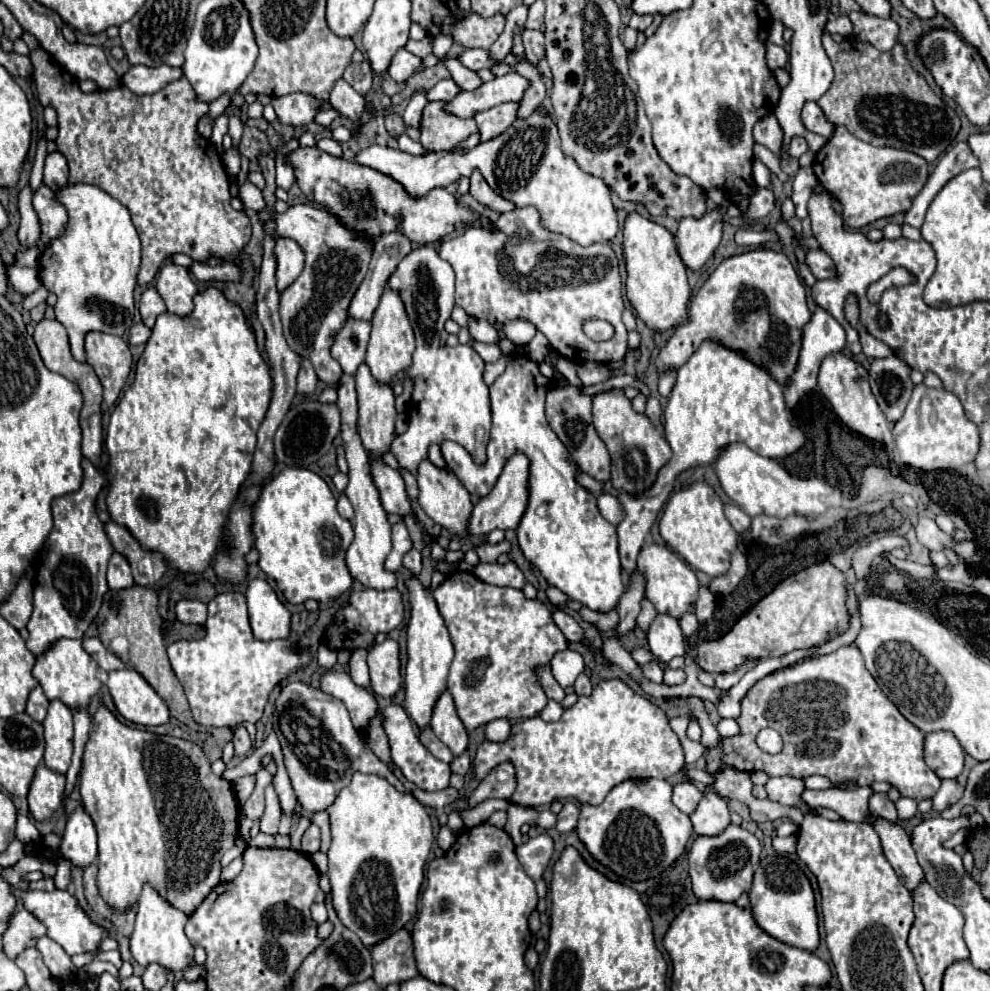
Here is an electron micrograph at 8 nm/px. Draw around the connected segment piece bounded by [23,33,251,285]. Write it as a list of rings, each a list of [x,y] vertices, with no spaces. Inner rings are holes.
[[[25,33],[23,41],[31,49],[29,57],[35,67],[33,79],[39,91],[39,101],[43,107],[55,107],[59,117],[57,147],[69,161],[69,183],[87,183],[103,189],[113,199],[121,201],[133,217],[133,225],[137,227],[143,247],[141,269],[137,275],[139,285],[147,285],[155,277],[165,257],[173,253],[185,253],[197,261],[217,255],[225,261],[239,263],[239,249],[247,243],[249,235],[235,233],[251,233],[251,221],[245,211],[235,211],[229,205],[231,193],[225,165],[221,163],[213,143],[197,133],[197,121],[209,111],[209,103],[196,100],[191,83],[187,79],[179,79],[169,83],[165,89],[143,97],[131,93],[125,85],[113,91],[97,89],[93,93],[83,93],[77,81],[59,63],[55,63],[47,51],[39,49],[39,43],[33,35]]]

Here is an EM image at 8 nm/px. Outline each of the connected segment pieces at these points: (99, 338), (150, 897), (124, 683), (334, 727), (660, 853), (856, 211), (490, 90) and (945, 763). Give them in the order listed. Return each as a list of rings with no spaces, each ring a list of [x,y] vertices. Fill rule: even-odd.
[[[91,331],[85,337],[85,353],[87,363],[95,369],[103,385],[103,409],[109,409],[115,405],[131,373],[131,351],[121,337]]]
[[[143,885],[143,891],[137,901],[137,919],[135,929],[131,933],[131,953],[135,961],[143,967],[149,963],[159,963],[167,971],[181,971],[187,967],[187,963],[193,959],[193,945],[187,941],[185,935],[185,923],[187,915],[179,909],[175,909],[165,897],[159,897],[151,885]]]
[[[135,669],[111,671],[107,687],[117,711],[137,725],[163,725],[171,719],[167,703]]]
[[[293,681],[281,687],[273,711],[273,729],[279,737],[285,767],[297,795],[297,801],[307,813],[323,811],[335,801],[339,791],[351,783],[353,773],[375,773],[387,780],[398,791],[408,793],[389,767],[369,749],[365,737],[351,725],[351,717],[341,701],[329,693],[303,681]]]
[[[627,779],[611,789],[601,805],[581,805],[577,833],[589,853],[613,873],[631,881],[655,877],[685,851],[693,831],[689,815],[675,809],[671,791],[665,779]]]
[[[839,125],[833,137],[815,155],[813,171],[825,191],[843,205],[843,221],[851,229],[859,229],[881,217],[891,217],[895,213],[905,213],[911,207],[913,197],[921,191],[927,181],[927,161],[915,153],[895,147],[875,147],[861,141],[847,127]],[[891,165],[907,165],[909,169],[899,169],[897,177],[891,179]]]
[[[511,71],[503,77],[495,77],[493,81],[483,83],[475,91],[459,93],[455,99],[449,101],[447,111],[451,111],[457,117],[473,117],[475,113],[487,111],[501,103],[521,101],[523,93],[529,87],[531,87],[531,81],[527,81],[527,77],[519,75],[517,71]]]
[[[935,731],[925,735],[925,763],[941,777],[955,779],[963,771],[963,747],[951,731]]]

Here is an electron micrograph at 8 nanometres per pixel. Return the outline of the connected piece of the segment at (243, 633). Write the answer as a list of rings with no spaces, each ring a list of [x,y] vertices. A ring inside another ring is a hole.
[[[239,591],[219,593],[209,601],[209,617],[207,617],[207,635],[199,641],[177,641],[167,647],[167,655],[173,667],[173,673],[181,681],[193,719],[205,727],[233,727],[237,723],[249,721],[257,723],[267,705],[267,697],[277,683],[287,679],[291,673],[301,671],[313,659],[309,647],[299,649],[289,639],[275,641],[259,641],[251,633],[245,597]]]

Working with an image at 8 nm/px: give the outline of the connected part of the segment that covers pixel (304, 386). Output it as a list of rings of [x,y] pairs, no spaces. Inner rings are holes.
[[[303,359],[301,371],[299,371],[299,377],[297,377],[297,393],[301,397],[307,397],[315,391],[315,385],[317,385],[317,375],[315,375],[311,363],[307,359]]]

